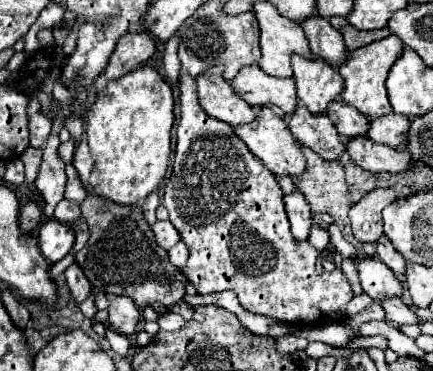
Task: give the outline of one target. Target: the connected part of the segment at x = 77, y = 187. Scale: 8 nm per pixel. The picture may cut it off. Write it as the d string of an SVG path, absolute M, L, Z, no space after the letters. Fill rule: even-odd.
M67 165L67 189L65 189L65 199L81 203L87 197L87 191L77 175L77 169L73 165Z

